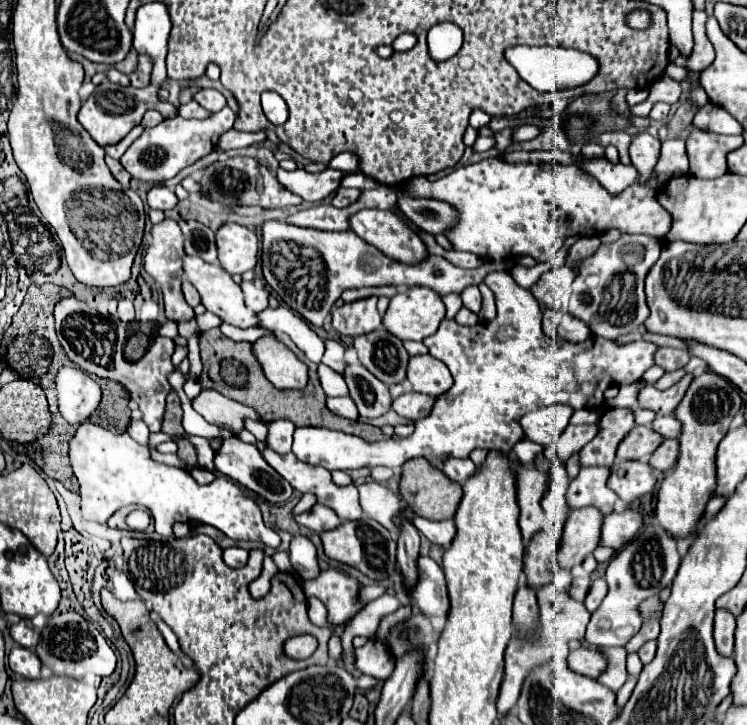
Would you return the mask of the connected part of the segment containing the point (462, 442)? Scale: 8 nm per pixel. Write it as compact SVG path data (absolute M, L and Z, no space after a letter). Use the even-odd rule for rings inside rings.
M507 271L489 273L485 281L497 303L497 317L493 321L463 327L453 319L443 319L437 333L423 341L429 353L447 365L455 385L443 397L437 397L429 417L415 423L411 437L365 443L355 435L325 427L299 427L293 437L295 457L303 463L325 467L327 471L345 471L375 465L401 469L413 457L425 457L435 467L441 467L445 457L465 459L475 447L493 447L509 453L523 439L519 421L525 413L555 403L567 403L575 409L601 407L607 387L635 383L655 365L659 347L643 339L623 347L593 335L583 343L555 343L543 333L539 303Z

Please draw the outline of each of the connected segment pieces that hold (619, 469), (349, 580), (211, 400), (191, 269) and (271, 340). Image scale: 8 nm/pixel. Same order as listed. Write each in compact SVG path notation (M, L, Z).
M623 461L611 465L611 489L625 501L633 503L653 493L657 477L645 461Z
M335 569L321 571L315 579L303 581L303 591L307 597L317 597L327 605L329 621L341 623L351 621L367 603L359 599L361 583L349 575Z
M205 389L201 395L193 401L193 407L199 415L203 415L209 423L219 425L223 429L229 429L233 435L245 429L245 419L261 421L255 409L245 407L241 403L235 403L221 393L215 393L213 389Z
M183 257L183 273L185 279L199 291L201 295L201 303L205 305L207 311L219 315L225 323L237 325L237 327L255 327L259 325L257 315L253 315L243 301L243 291L239 289L239 285L231 279L231 275L227 271L223 271L219 265L211 265L205 263L201 257Z
M263 337L253 343L265 375L279 389L303 389L307 385L307 365L299 361L277 337Z

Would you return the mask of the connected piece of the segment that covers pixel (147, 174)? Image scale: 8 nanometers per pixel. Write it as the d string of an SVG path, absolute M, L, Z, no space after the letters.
M223 107L221 111L213 113L207 119L183 119L183 117L173 117L165 119L153 129L145 129L139 139L131 143L131 147L125 151L121 157L123 167L131 173L131 177L157 183L175 177L181 169L187 165L193 165L197 159L205 157L217 147L217 139L229 131L235 123L235 113L229 107Z

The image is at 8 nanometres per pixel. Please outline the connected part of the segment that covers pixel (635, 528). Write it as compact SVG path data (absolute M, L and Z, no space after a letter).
M625 509L613 511L605 517L603 531L601 531L601 545L621 549L627 545L643 527L643 513L639 509Z

